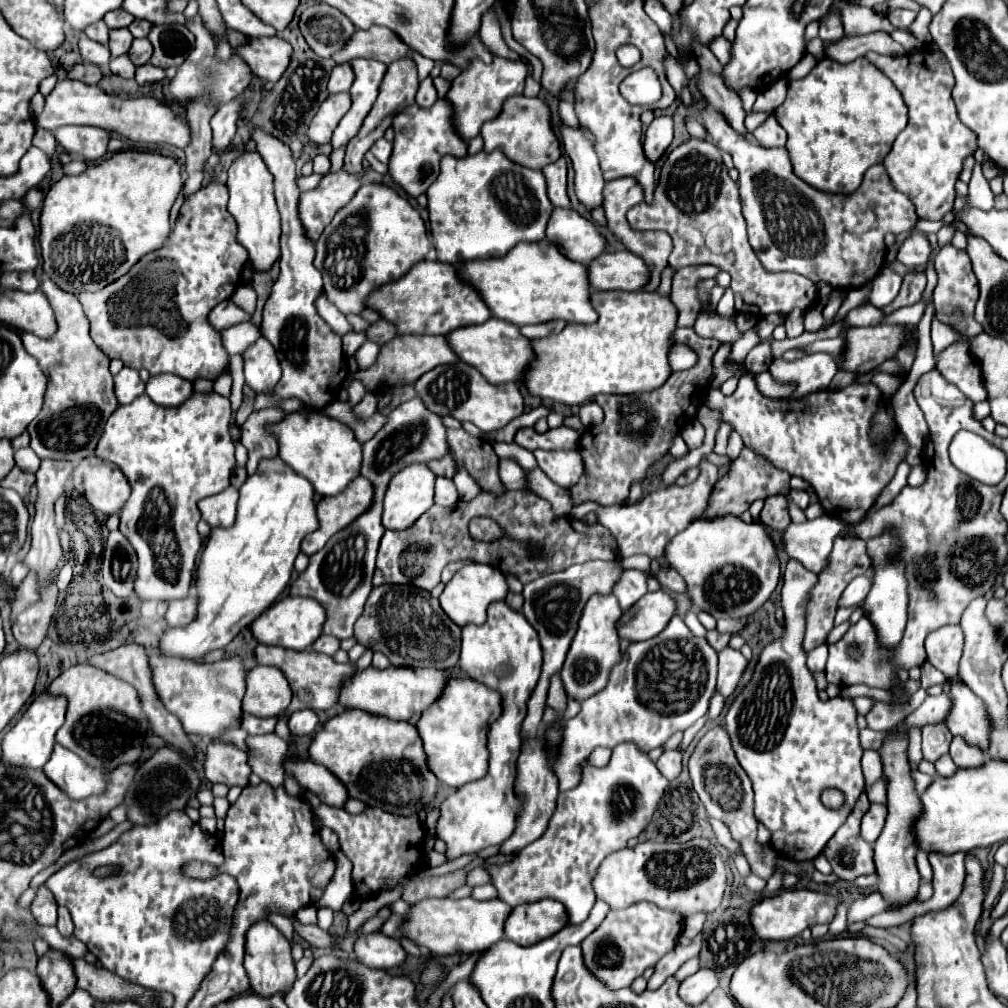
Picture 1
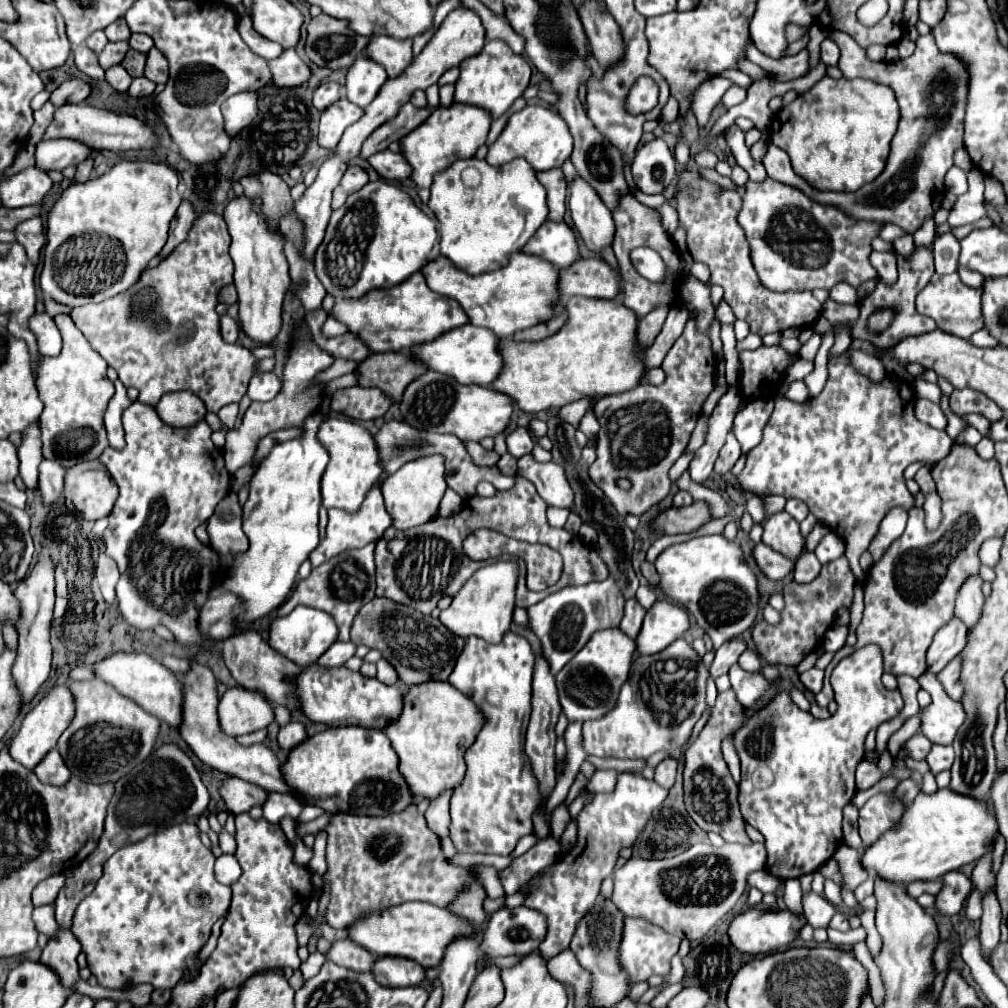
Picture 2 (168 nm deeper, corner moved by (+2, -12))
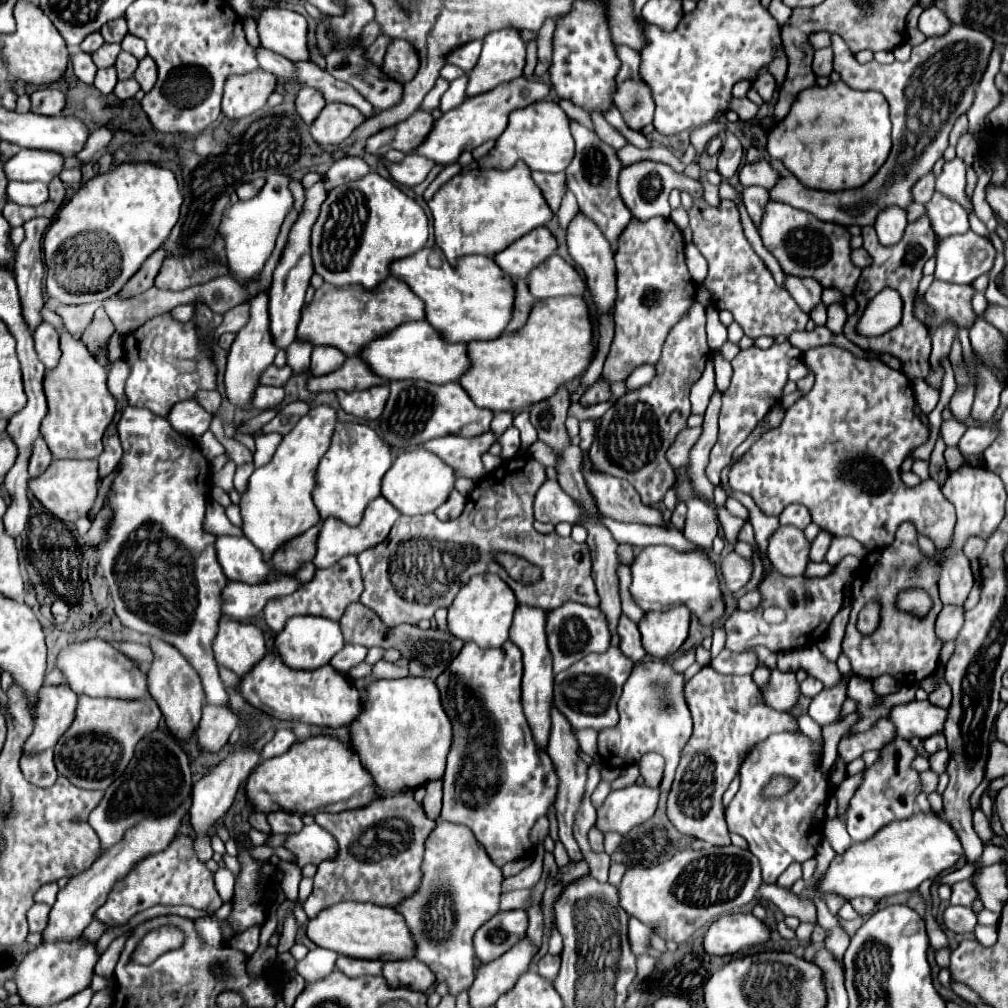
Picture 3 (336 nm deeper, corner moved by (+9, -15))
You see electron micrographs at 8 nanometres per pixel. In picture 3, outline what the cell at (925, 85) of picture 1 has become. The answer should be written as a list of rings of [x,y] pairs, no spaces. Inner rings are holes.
[[[951,25],[945,35],[927,37],[927,41],[913,47],[911,57],[905,63],[893,61],[891,65],[881,65],[877,61],[871,61],[861,65],[849,51],[847,43],[839,35],[831,35],[835,71],[841,75],[841,81],[859,91],[873,89],[885,95],[891,107],[893,149],[869,183],[857,189],[833,193],[805,187],[791,171],[787,171],[781,161],[769,159],[769,165],[779,175],[779,181],[769,189],[771,199],[799,207],[821,221],[831,221],[843,227],[873,225],[877,215],[893,205],[907,211],[907,207],[913,203],[913,185],[923,175],[931,173],[935,161],[943,157],[943,151],[949,145],[953,123],[973,105],[975,87],[987,69],[993,45],[993,39],[981,31],[963,25]]]

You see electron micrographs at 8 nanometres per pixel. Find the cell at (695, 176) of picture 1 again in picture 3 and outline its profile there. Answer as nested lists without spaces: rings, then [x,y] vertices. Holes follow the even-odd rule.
[[[701,197],[691,205],[687,213],[689,227],[693,231],[693,245],[709,263],[707,277],[697,285],[711,293],[711,303],[717,309],[731,311],[735,321],[743,327],[745,335],[753,339],[761,335],[777,337],[791,335],[793,331],[803,331],[809,317],[803,315],[801,307],[785,289],[777,287],[771,271],[745,239],[737,205],[733,201],[721,201],[717,207],[713,207]]]

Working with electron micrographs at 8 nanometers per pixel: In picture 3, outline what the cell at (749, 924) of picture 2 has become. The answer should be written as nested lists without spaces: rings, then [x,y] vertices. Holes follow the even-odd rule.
[[[751,913],[723,915],[705,935],[705,951],[711,955],[733,955],[745,947],[763,945],[771,939],[771,929],[765,921]]]

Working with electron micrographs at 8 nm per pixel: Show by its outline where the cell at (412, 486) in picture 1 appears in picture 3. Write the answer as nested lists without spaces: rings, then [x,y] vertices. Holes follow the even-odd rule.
[[[413,449],[407,453],[401,453],[395,457],[393,467],[383,477],[381,495],[401,513],[401,515],[425,515],[435,511],[441,503],[445,503],[447,495],[451,493],[455,485],[453,471],[447,463],[443,463],[435,453],[429,453],[425,449]]]

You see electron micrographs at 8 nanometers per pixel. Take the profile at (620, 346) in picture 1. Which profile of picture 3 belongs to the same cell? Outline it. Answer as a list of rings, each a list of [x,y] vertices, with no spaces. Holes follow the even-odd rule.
[[[555,297],[537,301],[531,319],[515,335],[503,333],[493,341],[471,341],[471,369],[459,383],[479,407],[499,411],[523,411],[549,399],[559,387],[581,377],[595,357],[597,341],[591,307],[583,297]]]

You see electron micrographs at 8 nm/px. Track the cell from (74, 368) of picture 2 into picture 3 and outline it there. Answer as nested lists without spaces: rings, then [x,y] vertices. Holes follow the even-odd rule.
[[[65,327],[57,333],[63,355],[55,369],[45,371],[43,389],[49,411],[41,423],[41,435],[53,459],[95,459],[103,451],[101,437],[115,415],[115,399],[107,391],[107,369]]]

